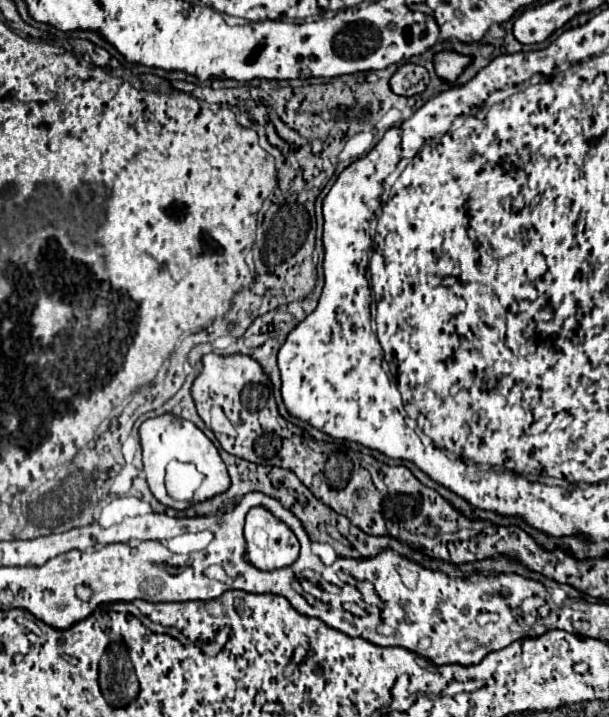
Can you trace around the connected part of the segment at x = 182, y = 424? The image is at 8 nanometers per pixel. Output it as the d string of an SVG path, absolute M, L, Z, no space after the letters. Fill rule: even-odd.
M161 414L161 416L155 416L155 418L149 418L145 420L141 426L139 426L139 438L141 438L141 448L143 448L143 464L145 464L145 476L147 476L147 482L149 482L149 488L153 492L153 496L165 504L165 506L171 506L175 510L183 510L187 504L195 504L195 502L201 502L205 498L211 498L211 496L217 496L221 492L225 492L229 488L229 474L227 474L227 468L217 452L217 448L213 446L213 442L189 420L185 418L177 418L173 414ZM171 460L189 460L197 466L197 470L201 474L205 474L205 480L201 482L201 486L195 490L191 502L177 502L169 496L167 488L165 488L165 468Z

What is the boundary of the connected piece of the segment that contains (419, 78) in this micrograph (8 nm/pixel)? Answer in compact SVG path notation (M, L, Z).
M417 64L399 66L389 82L393 94L405 96L405 98L421 94L427 88L427 84L429 84L429 72Z

